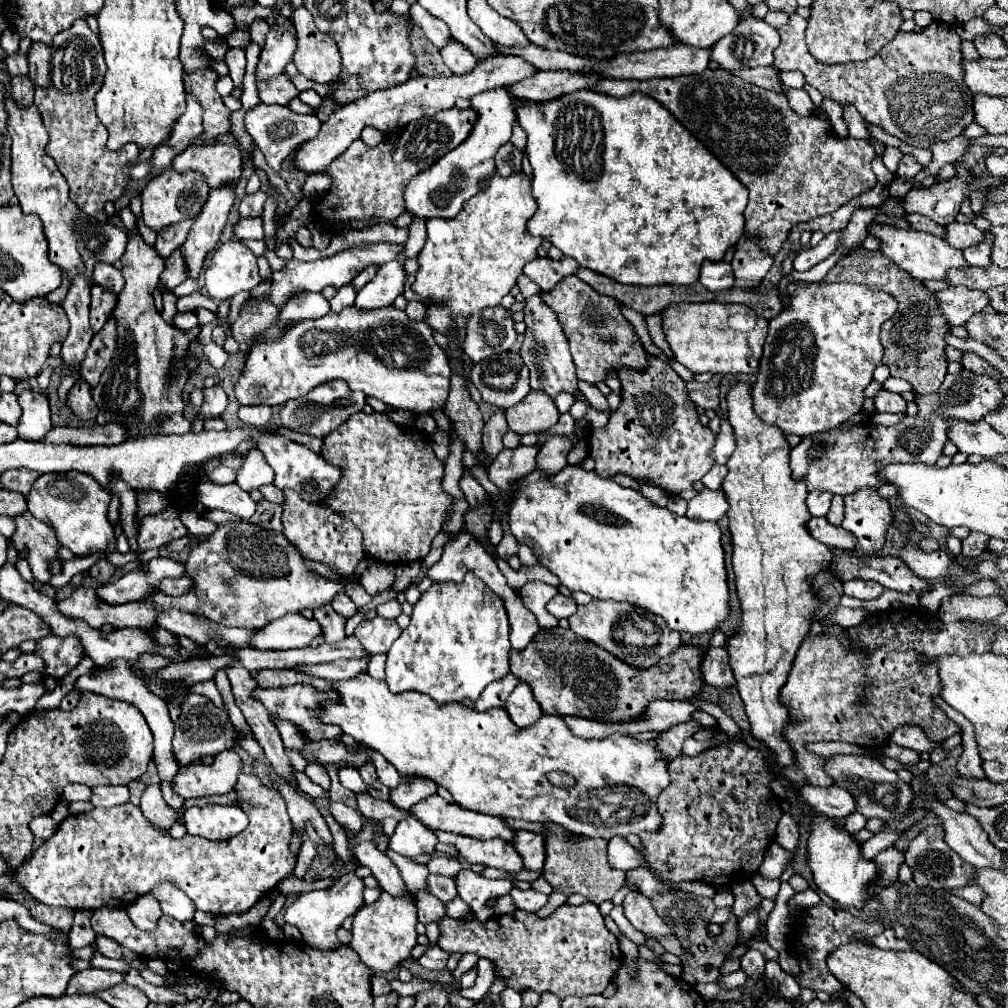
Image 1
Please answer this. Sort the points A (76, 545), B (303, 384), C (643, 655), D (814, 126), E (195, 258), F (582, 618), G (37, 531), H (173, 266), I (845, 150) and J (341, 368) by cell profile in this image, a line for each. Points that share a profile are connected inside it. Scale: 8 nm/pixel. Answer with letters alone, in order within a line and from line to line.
A
B J
C F
D I
E
G
H

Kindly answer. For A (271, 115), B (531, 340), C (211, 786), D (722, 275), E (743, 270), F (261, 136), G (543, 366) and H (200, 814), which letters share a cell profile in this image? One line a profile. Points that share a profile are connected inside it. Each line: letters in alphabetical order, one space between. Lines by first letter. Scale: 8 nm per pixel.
A F
B G
C
D
E
H

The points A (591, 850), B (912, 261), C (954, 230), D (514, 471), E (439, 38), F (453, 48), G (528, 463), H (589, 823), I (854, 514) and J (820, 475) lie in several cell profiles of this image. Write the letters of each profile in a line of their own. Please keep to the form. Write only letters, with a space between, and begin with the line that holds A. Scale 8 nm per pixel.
A
B
C
D G
E
F
H
I
J

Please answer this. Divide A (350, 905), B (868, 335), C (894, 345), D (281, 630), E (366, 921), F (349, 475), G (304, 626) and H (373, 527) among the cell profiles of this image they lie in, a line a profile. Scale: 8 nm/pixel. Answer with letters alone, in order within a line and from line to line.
A
B
C
D G
E
F H

